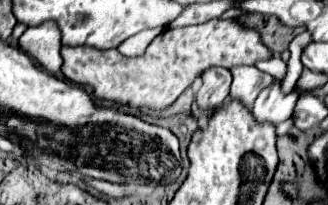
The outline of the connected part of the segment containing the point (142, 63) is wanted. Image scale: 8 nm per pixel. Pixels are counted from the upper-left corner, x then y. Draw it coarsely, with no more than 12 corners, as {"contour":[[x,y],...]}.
{"contour":[[234,19],[162,31],[142,57],[62,45],[104,101],[168,107],[208,67],[272,53]]}

